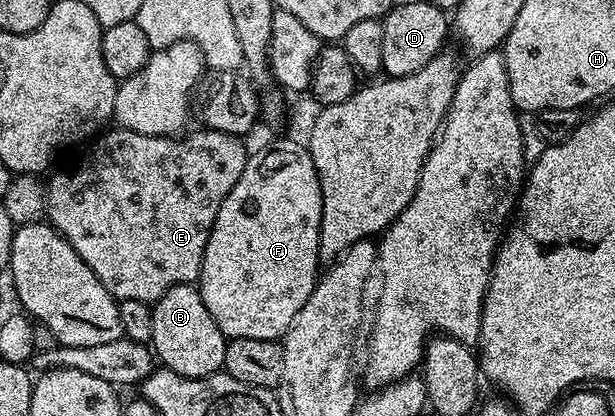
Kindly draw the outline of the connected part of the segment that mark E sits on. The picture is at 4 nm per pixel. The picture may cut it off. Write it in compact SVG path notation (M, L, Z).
M123 129L115 130L105 130L91 144L93 147L77 163L62 168L52 180L47 180L48 213L46 219L74 249L74 253L78 253L78 257L82 257L82 261L86 261L86 265L90 265L94 277L98 277L98 281L102 281L102 285L106 285L106 289L115 299L118 301L121 299L142 301L151 305L158 302L162 295L174 285L195 284L199 280L202 257L206 253L206 241L210 237L210 229L214 229L214 217L218 217L218 209L222 209L222 201L226 201L226 193L230 193L230 189L234 189L234 185L238 185L238 177L242 177L242 169L246 169L246 161L250 151L249 148L246 149L240 144L243 143L241 136L221 131L199 129L200 131L194 132L193 135L169 137L134 133Z

